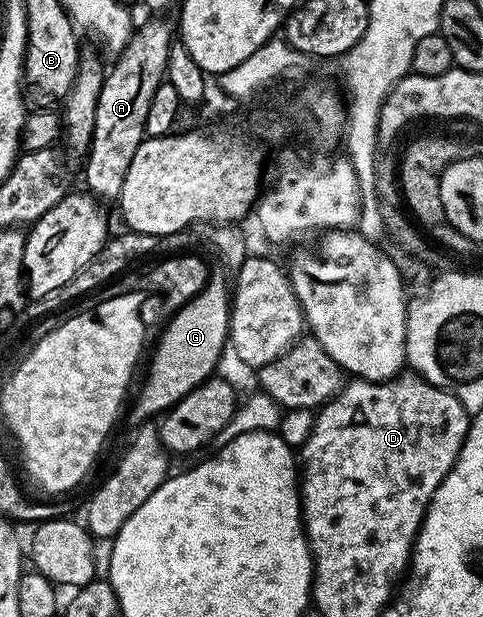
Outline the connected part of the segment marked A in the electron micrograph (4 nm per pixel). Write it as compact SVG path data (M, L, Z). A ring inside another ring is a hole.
M148 17L144 24L137 26L131 41L121 55L115 56L116 63L104 76L102 93L98 93L98 109L94 113L94 133L83 160L84 183L89 192L101 201L119 200L130 161L138 153L138 145L146 138L146 117L150 113L150 101L158 93L160 84L165 82L166 61L174 42L174 31L163 23L163 18Z

